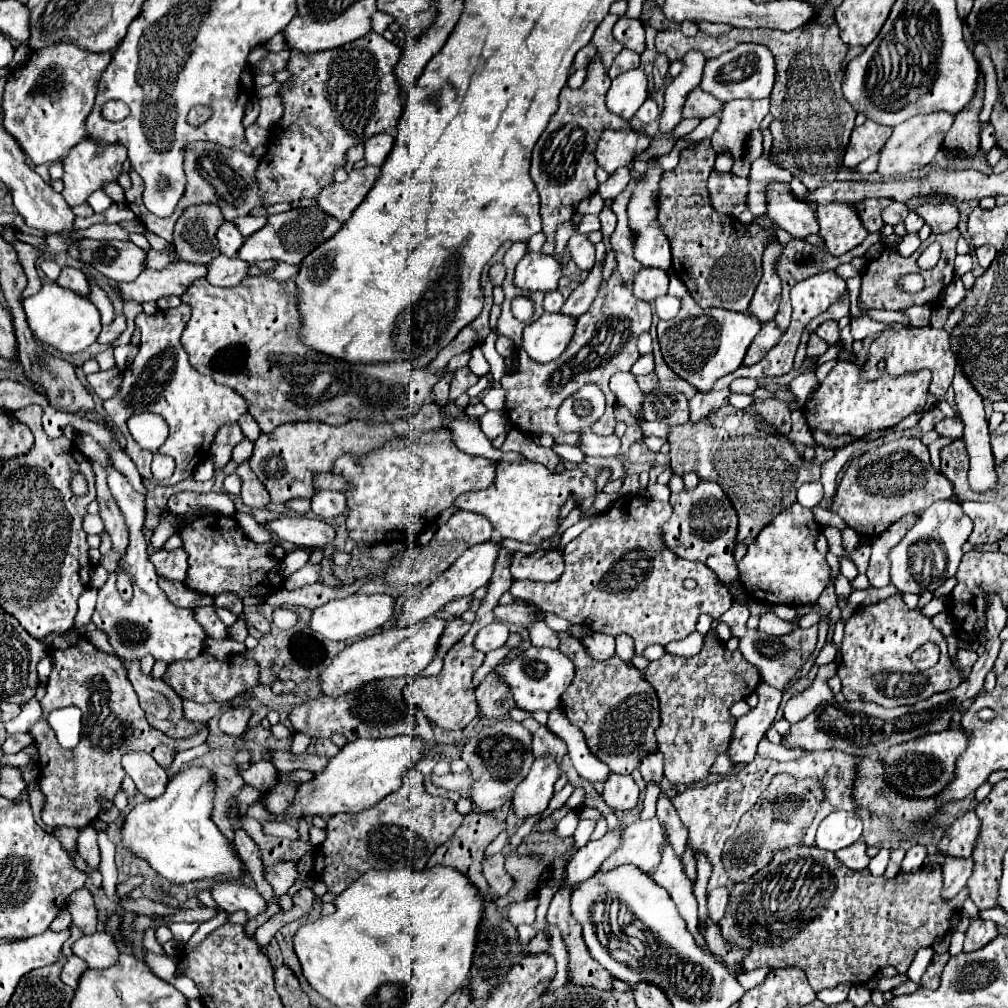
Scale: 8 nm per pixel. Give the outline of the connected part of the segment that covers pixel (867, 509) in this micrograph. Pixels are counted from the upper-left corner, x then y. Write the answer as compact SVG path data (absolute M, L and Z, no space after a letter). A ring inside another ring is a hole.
M914 436L896 438L852 458L834 494L834 512L860 536L878 536L910 512L924 512L932 502L952 498L952 484L934 474L928 448Z

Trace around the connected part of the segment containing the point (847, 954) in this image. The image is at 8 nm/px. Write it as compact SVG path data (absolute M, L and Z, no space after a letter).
M790 846L786 850L778 850L776 856L772 858L772 862L758 870L752 878L748 878L742 884L736 884L734 890L730 892L730 904L726 908L726 916L720 920L720 930L724 940L728 940L728 944L736 944L738 948L748 948L748 956L744 958L744 970L756 970L756 968L802 968L808 976L808 982L812 986L814 992L820 992L824 988L834 988L838 984L850 984L850 986L858 986L858 984L866 984L868 980L872 980L884 966L894 966L898 972L906 972L908 966L914 960L916 950L924 948L924 946L932 946L936 938L940 938L942 934L946 934L952 926L952 918L958 916L964 900L968 898L968 888L962 888L962 892L952 898L952 900L944 900L942 898L942 890L944 890L944 878L942 878L942 866L940 864L930 864L924 866L916 872L900 872L894 878L886 880L884 876L872 876L868 868L864 870L850 870L846 868L832 852L828 850L820 850L816 846Z

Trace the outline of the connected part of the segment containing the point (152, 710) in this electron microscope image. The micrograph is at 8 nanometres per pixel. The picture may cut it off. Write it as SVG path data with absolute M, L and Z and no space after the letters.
M122 660L128 680L140 696L140 706L146 712L148 722L168 736L190 736L196 732L196 724L184 720L182 698L162 680L140 670L140 662Z

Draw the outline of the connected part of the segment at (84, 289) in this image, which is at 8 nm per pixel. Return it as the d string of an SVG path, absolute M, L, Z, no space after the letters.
M66 266L62 268L62 274L58 276L56 280L60 286L64 288L70 288L82 296L88 296L90 294L90 288L88 288L88 282L86 282L86 276L78 270L78 268L72 268L72 266Z

